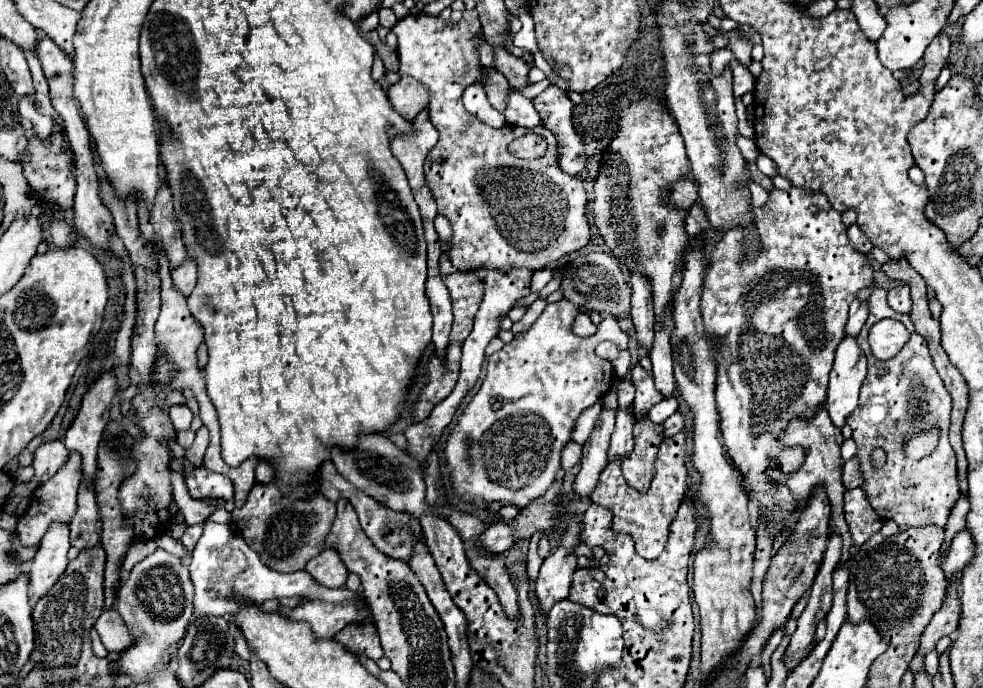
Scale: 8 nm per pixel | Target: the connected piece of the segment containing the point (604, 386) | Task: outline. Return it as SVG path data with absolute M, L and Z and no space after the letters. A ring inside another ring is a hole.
M561 299L549 303L539 319L523 333L517 333L511 343L503 345L501 351L487 359L487 375L479 393L471 399L457 427L453 429L445 457L451 467L451 481L455 493L473 503L489 507L493 501L503 505L513 503L519 509L529 505L533 499L547 493L557 469L561 467L561 449L571 439L571 429L579 413L591 407L597 399L607 393L615 381L615 371L609 361L595 355L595 347L601 341L615 341L617 345L627 345L627 335L619 329L615 317L605 317L599 331L593 337L579 337L573 333L573 321L579 315L571 301Z

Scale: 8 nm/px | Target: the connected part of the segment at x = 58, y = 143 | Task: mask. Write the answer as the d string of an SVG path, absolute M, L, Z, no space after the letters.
M53 133L53 145L45 147L39 143L39 139L35 139L31 135L29 139L29 153L31 153L31 161L23 163L23 175L29 181L29 185L35 191L35 197L43 197L43 203L47 203L47 207L51 203L57 205L73 205L73 195L75 195L75 157L71 155L71 151L65 151L65 143L63 143L63 135L61 133Z

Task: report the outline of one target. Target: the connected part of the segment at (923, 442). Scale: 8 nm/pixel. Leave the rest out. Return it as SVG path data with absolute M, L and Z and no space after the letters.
M933 427L931 431L927 433L921 433L921 435L913 435L907 439L905 443L905 453L913 459L921 459L923 455L929 455L931 451L935 451L937 447L937 439L939 439L939 433L937 429Z

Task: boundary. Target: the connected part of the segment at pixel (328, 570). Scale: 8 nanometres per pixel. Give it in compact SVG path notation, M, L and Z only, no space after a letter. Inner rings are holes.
M327 549L321 551L315 559L311 559L311 563L307 563L305 571L311 571L311 577L323 585L323 587L331 587L331 589L339 589L345 585L347 579L347 567L343 565L339 553L335 549Z

